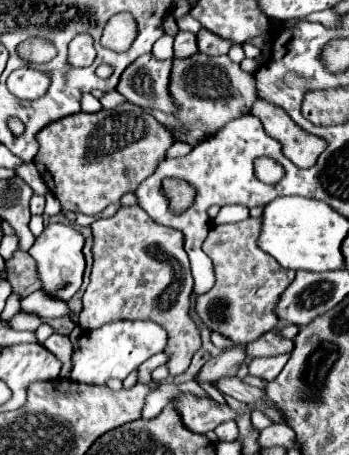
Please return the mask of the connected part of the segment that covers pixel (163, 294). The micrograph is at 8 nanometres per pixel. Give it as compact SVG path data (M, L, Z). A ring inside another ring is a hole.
M138 205L132 207L120 207L114 217L110 219L98 219L92 223L92 235L94 235L94 265L90 275L90 285L82 297L84 309L80 313L80 327L96 329L112 321L122 319L148 319L158 323L168 333L168 369L170 375L182 375L194 353L200 349L200 331L196 323L190 319L190 293L192 293L192 275L190 275L190 259L184 251L182 235L176 229L160 227L156 225Z

